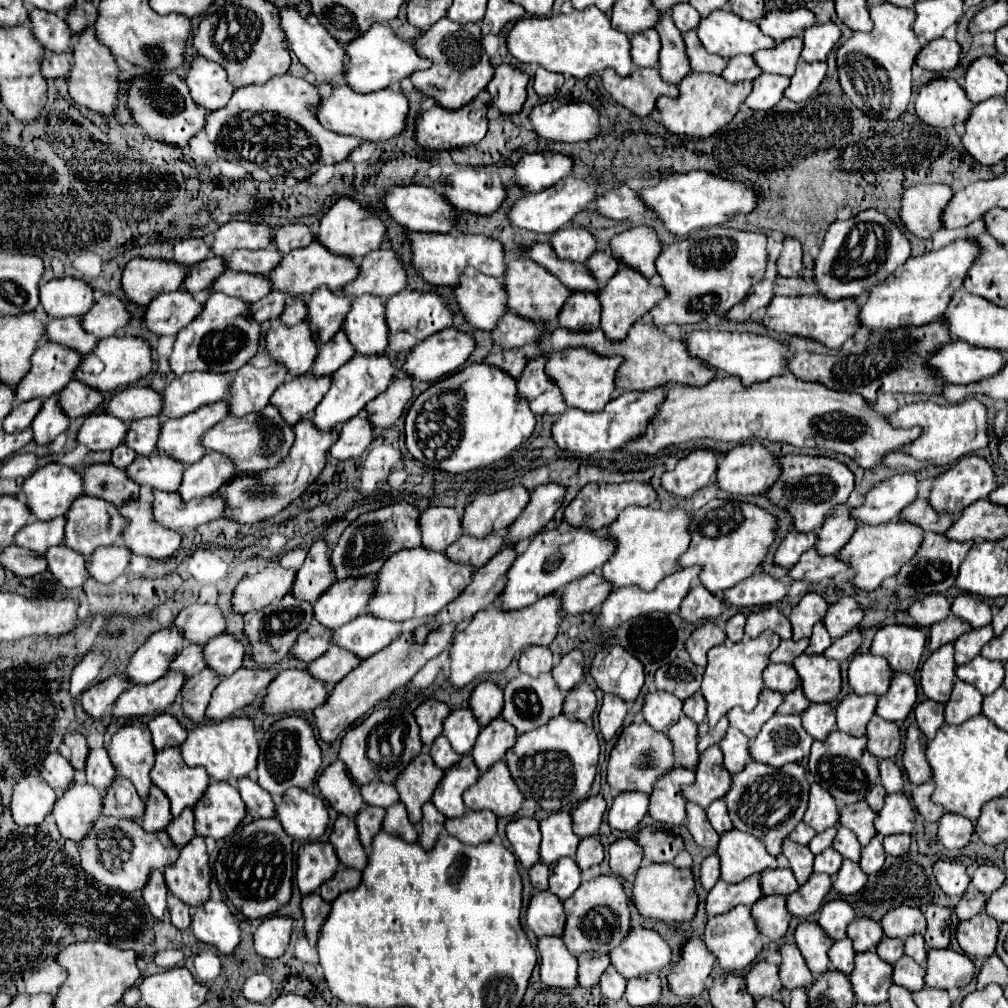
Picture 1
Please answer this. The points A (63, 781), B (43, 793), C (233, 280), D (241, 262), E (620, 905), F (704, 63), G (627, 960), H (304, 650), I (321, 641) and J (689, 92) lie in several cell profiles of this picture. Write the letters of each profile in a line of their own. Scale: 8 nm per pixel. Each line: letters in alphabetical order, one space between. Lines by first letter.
A
B
C
D
E
F
G
H I
J

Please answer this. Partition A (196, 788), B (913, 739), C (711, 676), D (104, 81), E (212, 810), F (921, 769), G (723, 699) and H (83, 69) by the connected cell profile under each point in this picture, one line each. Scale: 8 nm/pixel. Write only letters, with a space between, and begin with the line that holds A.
A
B F
C G
D H
E

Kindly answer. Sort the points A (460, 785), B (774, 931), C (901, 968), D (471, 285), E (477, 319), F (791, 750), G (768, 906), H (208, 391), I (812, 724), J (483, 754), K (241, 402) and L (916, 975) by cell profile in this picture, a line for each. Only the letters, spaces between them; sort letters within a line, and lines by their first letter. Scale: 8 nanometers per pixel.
A
B G
C L
D E
F
H
I
J
K

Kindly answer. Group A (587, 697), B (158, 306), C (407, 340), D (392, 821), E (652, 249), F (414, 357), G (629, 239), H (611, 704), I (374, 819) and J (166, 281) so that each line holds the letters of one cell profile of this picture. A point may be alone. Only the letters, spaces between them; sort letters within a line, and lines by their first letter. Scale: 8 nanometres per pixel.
A
B
C
D
E G
F
H
I
J

